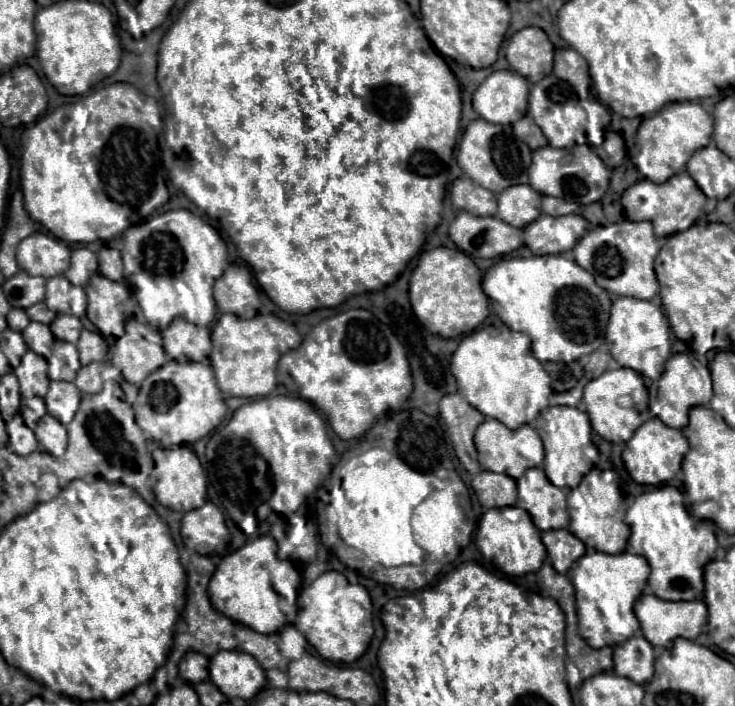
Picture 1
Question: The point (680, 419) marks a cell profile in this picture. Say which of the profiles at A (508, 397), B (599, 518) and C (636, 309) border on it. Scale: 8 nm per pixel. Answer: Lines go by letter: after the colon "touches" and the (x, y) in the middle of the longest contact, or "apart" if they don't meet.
A: apart
B: apart
C: touches (664, 365)

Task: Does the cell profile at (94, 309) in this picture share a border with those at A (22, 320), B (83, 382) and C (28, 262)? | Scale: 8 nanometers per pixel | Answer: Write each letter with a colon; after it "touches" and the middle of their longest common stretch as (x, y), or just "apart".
A: apart
B: apart
C: apart

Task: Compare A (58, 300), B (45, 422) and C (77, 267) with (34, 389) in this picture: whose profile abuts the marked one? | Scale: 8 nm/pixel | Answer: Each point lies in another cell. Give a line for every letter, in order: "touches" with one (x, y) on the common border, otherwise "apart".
A: apart
B: apart
C: apart

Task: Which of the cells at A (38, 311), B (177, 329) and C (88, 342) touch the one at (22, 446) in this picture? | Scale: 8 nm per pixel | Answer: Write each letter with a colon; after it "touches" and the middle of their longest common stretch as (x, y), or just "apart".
A: apart
B: apart
C: apart

